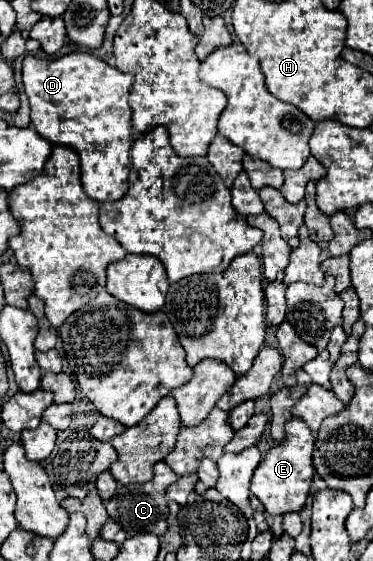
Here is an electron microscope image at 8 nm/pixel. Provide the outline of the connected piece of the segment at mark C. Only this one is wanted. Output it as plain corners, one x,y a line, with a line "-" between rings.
158,461
154,465
154,479
144,485
124,485
118,487
116,495
106,503
108,515
126,531
128,537
138,535
138,533
152,533
162,537
168,529
166,519
168,519
168,499
166,499
166,489
178,479
178,475
166,465
166,461

